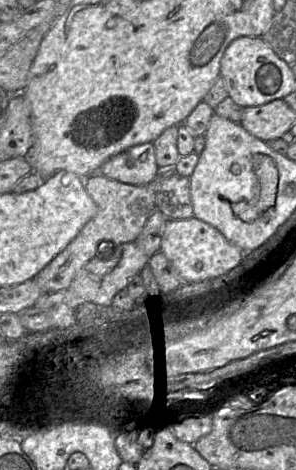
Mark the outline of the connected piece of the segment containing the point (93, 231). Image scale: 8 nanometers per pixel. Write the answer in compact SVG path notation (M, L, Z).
M95 173L84 180L84 188L96 204L97 212L67 247L33 278L42 293L67 290L78 272L96 256L102 241L111 242L115 246L134 242L155 209L157 178L148 184L132 185Z

